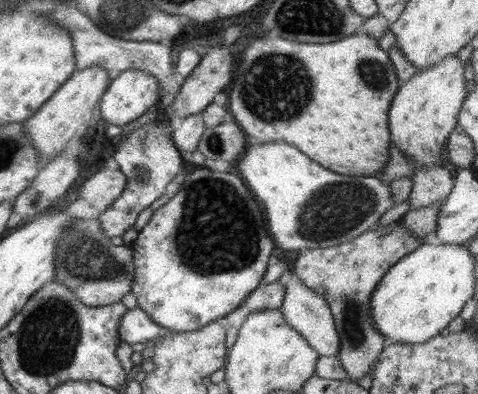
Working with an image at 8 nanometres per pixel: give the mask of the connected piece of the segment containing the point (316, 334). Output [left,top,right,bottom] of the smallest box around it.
[278,268,341,357]

